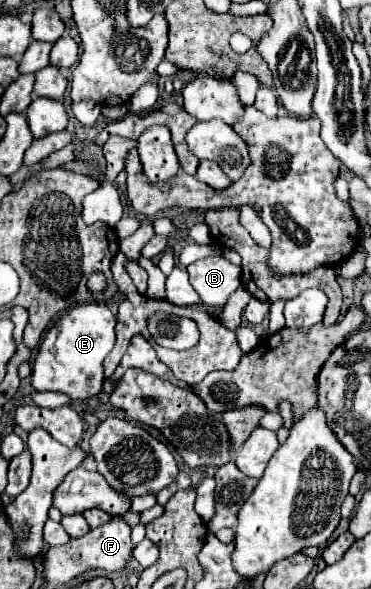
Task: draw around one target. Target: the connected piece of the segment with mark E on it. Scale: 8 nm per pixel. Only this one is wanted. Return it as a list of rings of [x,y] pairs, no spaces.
[[[105,304],[73,306],[61,314],[47,330],[39,352],[33,360],[31,386],[37,392],[63,392],[73,400],[85,400],[97,396],[103,388],[103,360],[115,344],[115,314]]]

